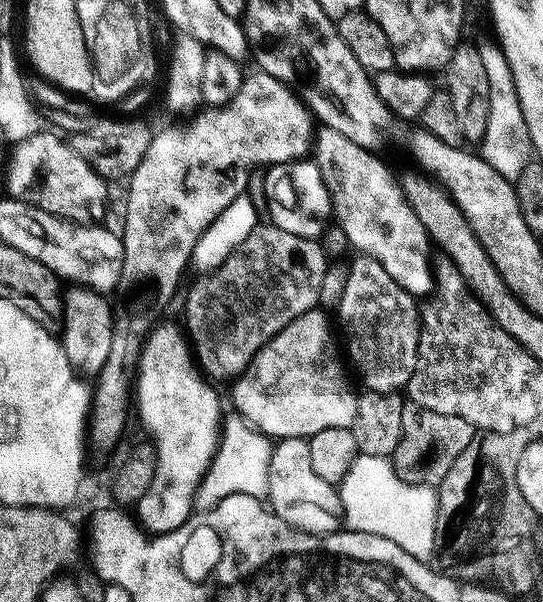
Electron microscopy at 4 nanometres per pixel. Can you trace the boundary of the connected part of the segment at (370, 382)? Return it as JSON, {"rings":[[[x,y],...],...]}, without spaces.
{"rings":[[[359,253],[354,263],[349,263],[347,282],[344,284],[342,299],[336,309],[342,334],[346,337],[346,350],[350,353],[349,365],[358,369],[367,391],[375,394],[393,394],[406,388],[410,377],[418,367],[418,345],[420,344],[422,324],[420,306],[415,295],[410,294],[392,278],[376,259],[369,254]]]}

